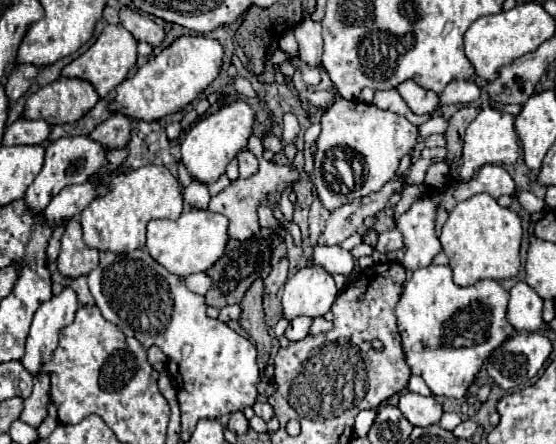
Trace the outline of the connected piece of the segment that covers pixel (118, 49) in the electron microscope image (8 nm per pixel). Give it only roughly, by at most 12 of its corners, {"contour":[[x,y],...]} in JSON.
{"contour":[[106,25],[96,43],[62,69],[104,99],[128,77],[138,41]]}

